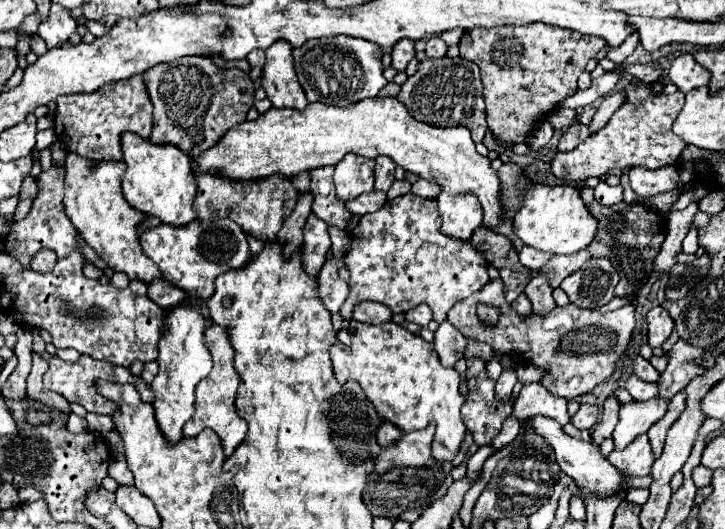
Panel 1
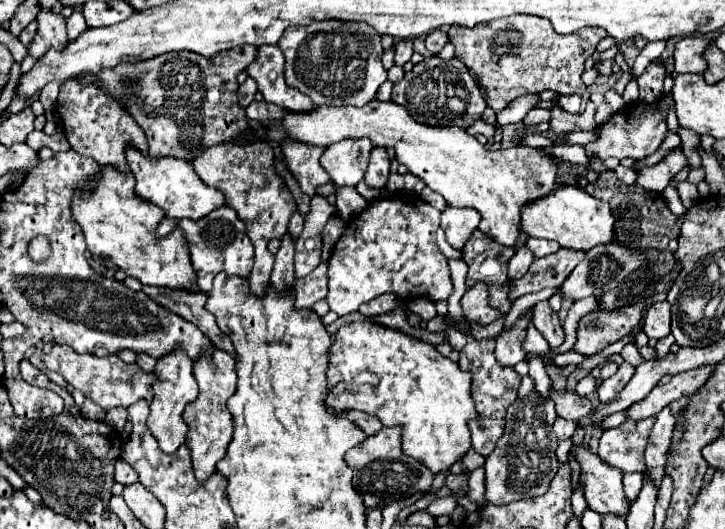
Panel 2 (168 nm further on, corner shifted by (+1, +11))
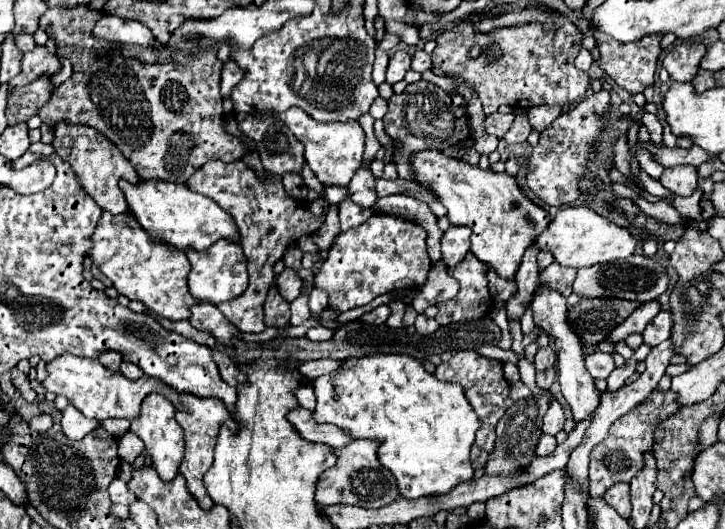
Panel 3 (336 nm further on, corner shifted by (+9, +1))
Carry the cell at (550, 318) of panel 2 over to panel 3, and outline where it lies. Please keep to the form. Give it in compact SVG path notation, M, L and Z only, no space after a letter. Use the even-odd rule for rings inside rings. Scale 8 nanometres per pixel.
M546 345L546 347L540 347L540 351L536 353L534 367L536 367L538 371L542 371L542 369L548 369L548 367L552 367L554 363L556 363L556 351L552 351L552 347L550 347L550 345Z

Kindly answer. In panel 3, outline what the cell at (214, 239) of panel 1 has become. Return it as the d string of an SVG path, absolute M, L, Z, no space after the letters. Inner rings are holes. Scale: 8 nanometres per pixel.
M218 239L208 251L186 251L192 271L188 277L188 289L194 295L194 299L210 301L214 305L222 301L230 301L244 293L248 287L248 273L246 273L246 257L242 253L242 247L238 243L232 243L228 239Z

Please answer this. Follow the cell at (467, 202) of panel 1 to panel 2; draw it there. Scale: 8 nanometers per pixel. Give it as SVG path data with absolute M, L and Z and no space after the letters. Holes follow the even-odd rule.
M446 207L442 213L440 227L446 231L446 239L454 249L462 249L470 235L476 231L480 223L480 213L476 209L452 209Z

